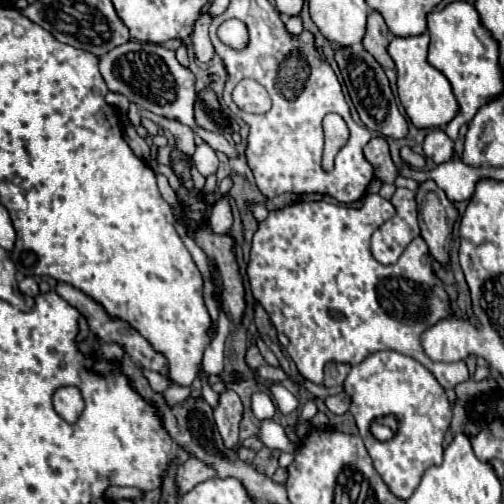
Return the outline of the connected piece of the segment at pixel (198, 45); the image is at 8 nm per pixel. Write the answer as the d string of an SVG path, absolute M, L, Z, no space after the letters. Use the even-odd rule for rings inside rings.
M203 11L199 19L195 21L195 31L193 31L193 49L199 61L209 63L215 57L215 49L209 39L209 25L213 21L213 15L209 11Z

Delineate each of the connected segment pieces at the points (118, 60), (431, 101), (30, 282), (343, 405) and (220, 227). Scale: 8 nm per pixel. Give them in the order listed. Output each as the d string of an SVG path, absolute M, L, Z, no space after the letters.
M127 41L125 45L119 45L119 47L111 49L107 55L99 57L99 71L101 71L101 75L107 81L107 87L111 91L123 93L129 101L137 103L139 109L147 109L147 111L153 111L157 115L177 119L177 121L189 125L191 129L195 129L195 133L205 143L209 143L215 151L225 153L229 159L235 159L239 155L235 145L231 145L223 135L197 127L197 123L193 119L193 103L197 97L195 75L189 67L183 67L175 59L175 51L171 51L163 45L155 45L155 43Z
M421 33L415 37L391 37L387 51L395 61L397 91L407 117L413 121L415 127L435 129L449 123L455 117L459 105L453 97L451 83L447 81L447 77L439 69L427 63L427 47L429 47L429 35Z
M25 277L21 283L19 283L19 289L25 293L25 295L31 295L31 297L37 297L41 291L39 291L39 285L33 277Z
M347 393L331 395L331 397L327 397L327 399L325 399L325 405L329 407L329 411L331 411L331 413L337 413L337 415L345 413L345 411L349 409L349 403L351 403L351 399L349 399L349 395L347 395Z
M225 195L211 209L211 223L213 223L215 233L227 233L233 225L233 213L231 213L231 203L229 201L231 201L231 197Z

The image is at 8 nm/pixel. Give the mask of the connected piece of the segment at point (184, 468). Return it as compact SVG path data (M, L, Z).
M189 457L181 467L179 467L179 473L177 473L177 487L183 493L191 491L197 483L205 481L205 479L211 479L215 477L217 473L213 473L213 467L211 465L205 465L203 461L197 461L197 457Z

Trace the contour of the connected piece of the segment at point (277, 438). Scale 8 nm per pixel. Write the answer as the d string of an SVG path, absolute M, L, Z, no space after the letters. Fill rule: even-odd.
M267 419L267 421L261 423L259 439L263 441L263 445L275 445L275 449L285 451L285 453L291 453L291 455L295 455L297 453L297 447L299 447L297 443L293 443L287 437L285 429L281 425L277 425L275 421L271 421L271 419Z

